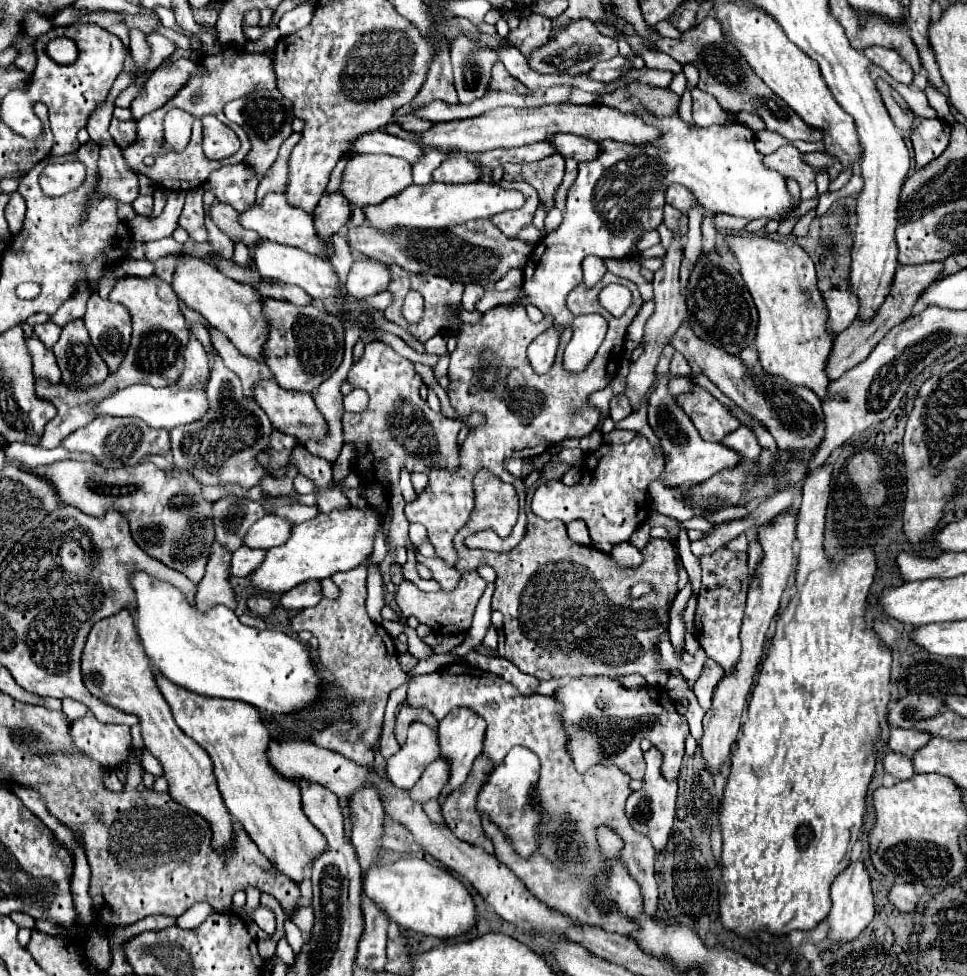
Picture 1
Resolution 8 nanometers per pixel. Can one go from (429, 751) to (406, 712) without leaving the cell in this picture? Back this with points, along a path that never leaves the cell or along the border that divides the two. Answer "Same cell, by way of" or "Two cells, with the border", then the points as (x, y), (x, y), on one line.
Two cells, with the border (400, 746), (406, 743), (408, 738), (407, 731), (411, 723), (420, 721), (429, 727), (437, 727)

